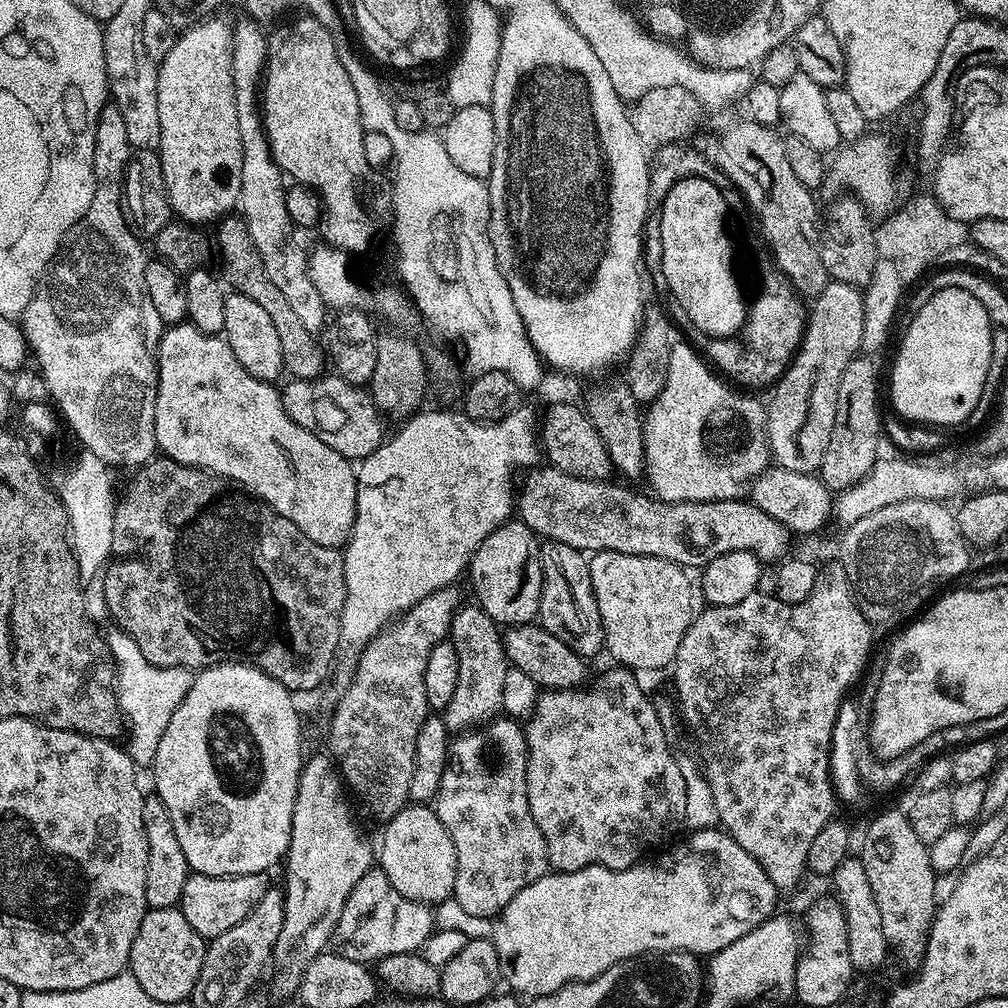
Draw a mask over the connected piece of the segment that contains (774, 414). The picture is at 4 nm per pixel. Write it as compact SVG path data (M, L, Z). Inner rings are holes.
M832 280L821 292L815 293L813 300L816 301L807 309L807 324L799 348L771 389L772 401L767 401L766 404L766 431L771 459L779 467L810 473L819 469L826 454L826 446L830 446L830 434L834 430L838 406L838 382L842 382L842 370L846 370L846 366L850 366L850 362L857 359L864 330L864 293L861 289L846 282Z

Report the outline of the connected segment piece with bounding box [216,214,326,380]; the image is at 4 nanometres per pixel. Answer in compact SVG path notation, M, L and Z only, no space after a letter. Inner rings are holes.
M229 214L219 221L218 227L216 244L220 247L220 260L224 263L223 283L233 292L254 298L254 302L258 302L258 306L270 314L270 322L274 322L274 330L278 333L278 342L282 342L282 358L287 375L298 380L317 379L326 368L326 353L321 341L317 333L308 330L306 322L298 318L288 300L278 291L278 286L270 282L266 266L262 266L262 254L258 254L258 246L254 246L250 230L246 230L246 222L239 215Z

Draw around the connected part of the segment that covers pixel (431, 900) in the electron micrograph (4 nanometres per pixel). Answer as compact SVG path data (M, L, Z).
M420 802L405 806L383 828L384 841L378 844L378 864L386 878L390 878L394 890L425 906L435 906L449 899L454 890L456 855L454 842L446 826L442 826L435 807Z

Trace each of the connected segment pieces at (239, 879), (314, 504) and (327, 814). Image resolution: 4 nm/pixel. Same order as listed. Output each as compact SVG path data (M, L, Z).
M192 872L189 875L186 886L182 886L179 909L190 926L198 930L200 936L215 938L226 934L230 926L238 926L254 906L266 894L270 887L268 872L258 874L238 874L237 876L207 876L201 872Z
M181 322L169 327L158 341L158 367L160 381L156 391L156 442L159 451L163 455L171 460L176 460L180 464L189 464L192 467L215 471L216 475L223 476L229 481L235 482L237 480L242 487L249 488L254 495L264 496L265 501L263 500L263 503L271 511L291 520L311 540L340 542L351 533L352 523L356 517L356 473L353 465L342 454L338 454L338 450L330 450L330 446L326 446L326 442L314 438L314 434L310 434L310 430L302 430L302 426L298 426L298 422L290 419L284 409L281 393L277 389L275 392L272 389L275 387L269 381L259 380L251 376L242 366L242 362L238 362L238 358L234 358L234 350L230 350L228 341L224 339L223 335L205 334L192 325L191 322Z
M322 752L301 767L291 840L284 860L286 916L270 961L270 998L276 1004L299 993L306 966L327 949L350 890L374 862L374 846L350 812L347 791L335 766L335 761Z

